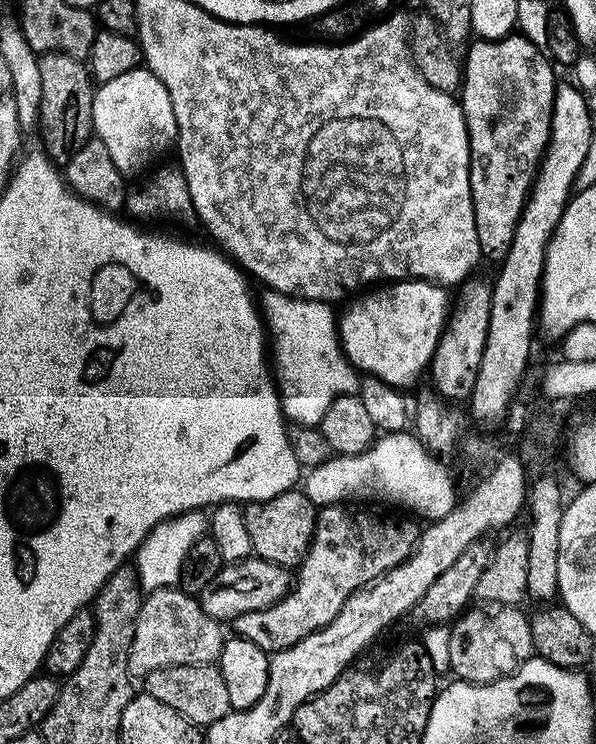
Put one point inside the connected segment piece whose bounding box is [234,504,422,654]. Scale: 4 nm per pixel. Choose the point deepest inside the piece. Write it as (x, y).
(349, 550)

